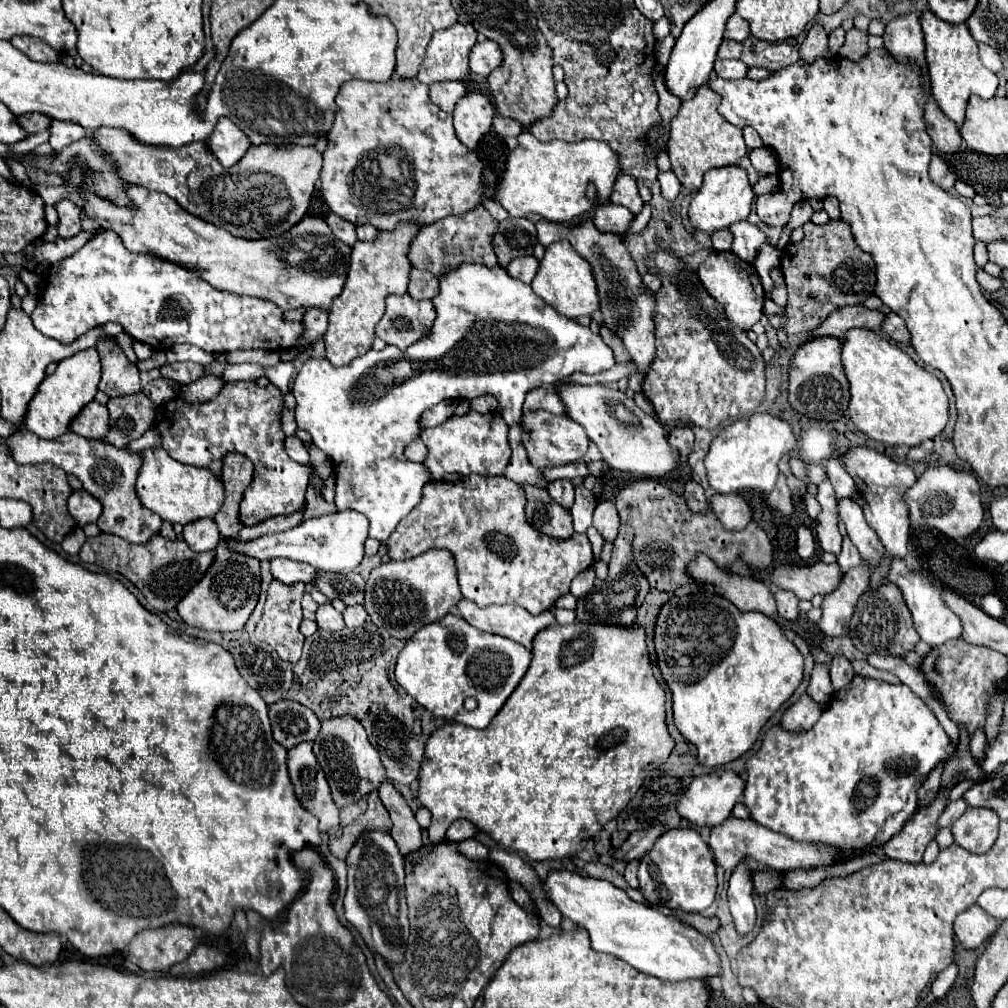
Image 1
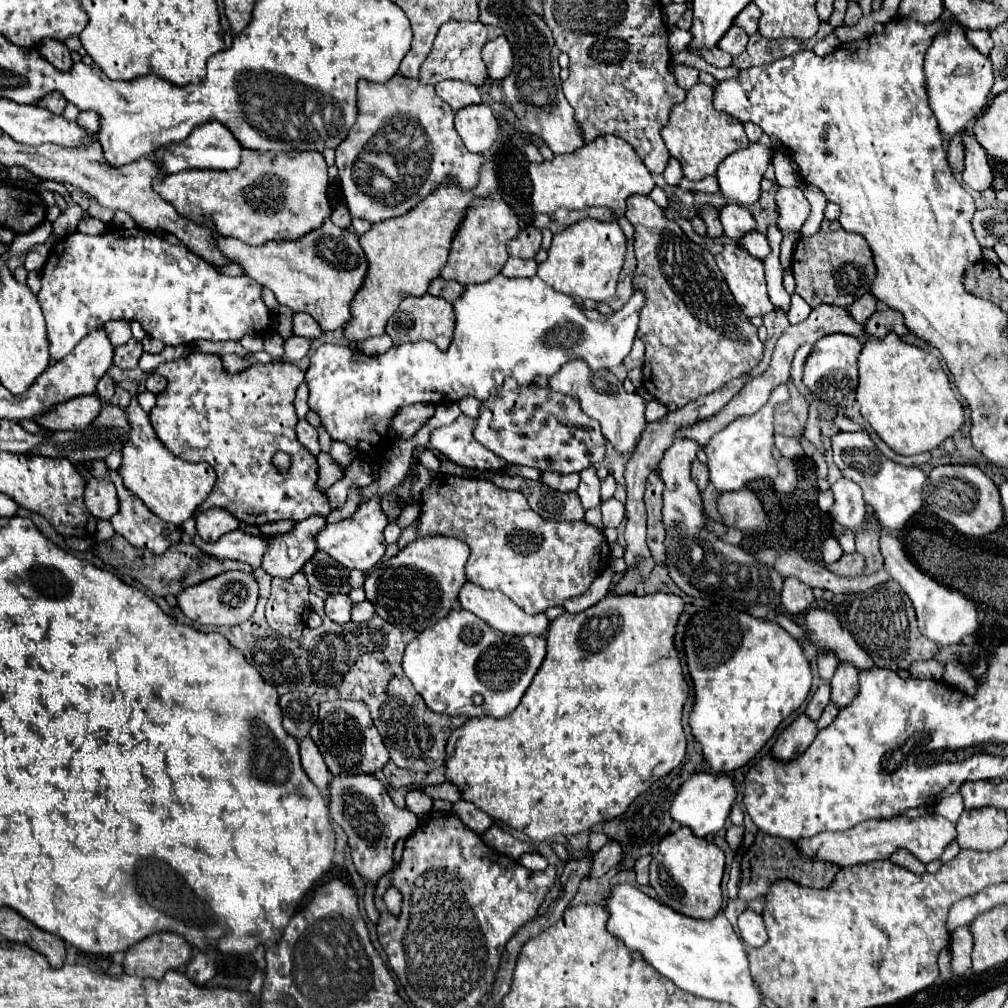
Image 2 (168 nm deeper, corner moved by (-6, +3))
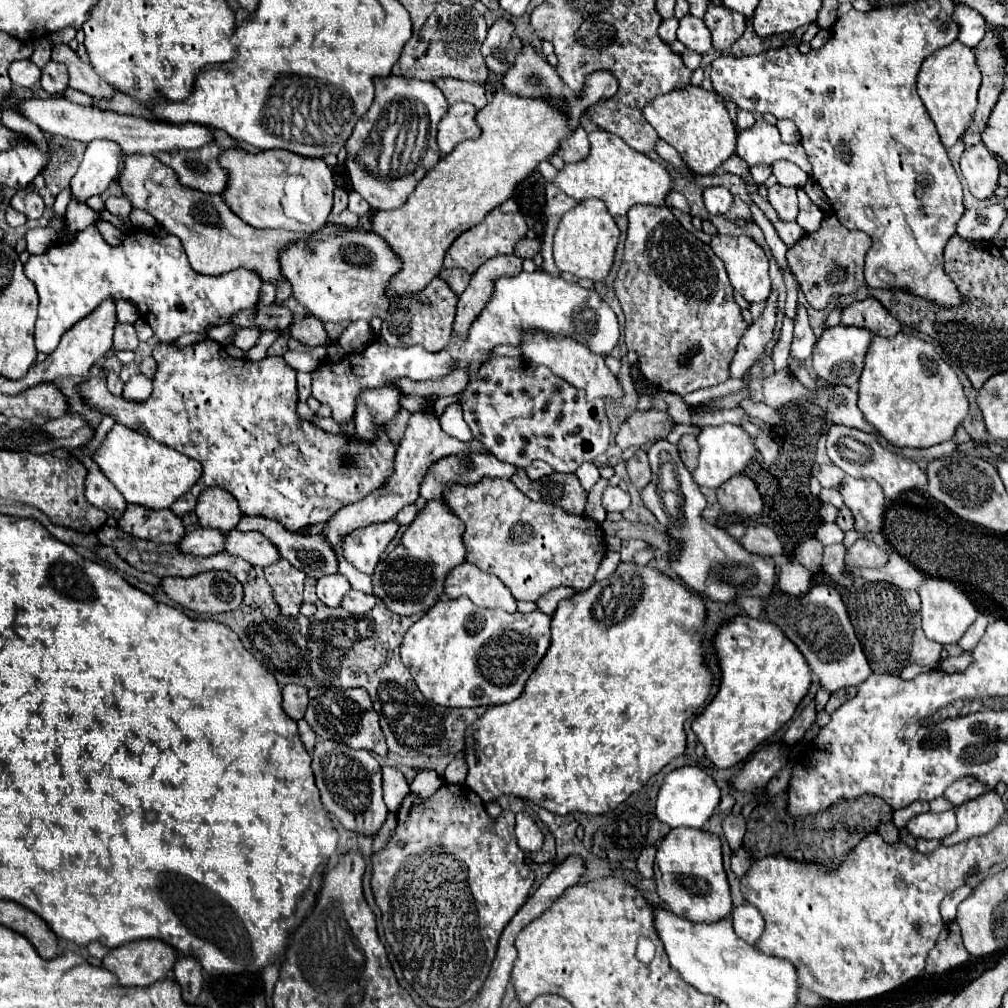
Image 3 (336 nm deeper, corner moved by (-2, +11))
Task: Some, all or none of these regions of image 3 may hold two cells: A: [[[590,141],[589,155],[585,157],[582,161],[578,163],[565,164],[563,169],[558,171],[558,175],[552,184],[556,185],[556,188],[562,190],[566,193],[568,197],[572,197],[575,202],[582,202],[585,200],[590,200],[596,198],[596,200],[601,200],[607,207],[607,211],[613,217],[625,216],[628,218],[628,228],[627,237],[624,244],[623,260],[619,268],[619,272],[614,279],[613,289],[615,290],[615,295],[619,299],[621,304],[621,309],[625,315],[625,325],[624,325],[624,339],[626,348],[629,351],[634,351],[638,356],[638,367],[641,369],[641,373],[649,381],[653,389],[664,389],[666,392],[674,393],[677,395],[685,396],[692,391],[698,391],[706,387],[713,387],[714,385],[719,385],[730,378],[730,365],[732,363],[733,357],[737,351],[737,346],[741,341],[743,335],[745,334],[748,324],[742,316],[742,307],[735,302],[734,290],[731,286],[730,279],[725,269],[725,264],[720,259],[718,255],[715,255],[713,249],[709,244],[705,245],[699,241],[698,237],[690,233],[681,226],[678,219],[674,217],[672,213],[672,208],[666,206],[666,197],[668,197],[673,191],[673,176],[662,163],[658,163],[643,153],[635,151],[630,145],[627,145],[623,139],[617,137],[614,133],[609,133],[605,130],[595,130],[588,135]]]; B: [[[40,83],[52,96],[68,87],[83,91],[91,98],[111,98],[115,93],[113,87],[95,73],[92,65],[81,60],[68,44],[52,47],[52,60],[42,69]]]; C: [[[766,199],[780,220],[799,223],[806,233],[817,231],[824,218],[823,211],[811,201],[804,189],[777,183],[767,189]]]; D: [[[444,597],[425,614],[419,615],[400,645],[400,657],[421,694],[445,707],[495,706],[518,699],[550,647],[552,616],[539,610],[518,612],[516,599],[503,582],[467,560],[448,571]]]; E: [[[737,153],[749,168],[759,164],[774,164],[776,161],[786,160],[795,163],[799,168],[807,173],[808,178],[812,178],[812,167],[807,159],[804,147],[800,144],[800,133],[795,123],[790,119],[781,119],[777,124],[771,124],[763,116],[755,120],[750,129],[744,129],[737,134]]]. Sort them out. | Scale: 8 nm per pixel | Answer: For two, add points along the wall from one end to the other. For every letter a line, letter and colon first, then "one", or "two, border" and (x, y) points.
A: two, border (665, 206), (635, 204), (626, 213), (626, 216)
B: two, border (51, 60), (62, 62), (66, 67), (68, 86)
C: two, border (798, 190), (797, 205), (796, 220)
D: two, border (445, 598), (456, 598), (465, 595), (481, 607), (499, 607), (507, 612), (517, 612)
E: two, border (776, 124), (782, 140), (788, 143), (799, 142)

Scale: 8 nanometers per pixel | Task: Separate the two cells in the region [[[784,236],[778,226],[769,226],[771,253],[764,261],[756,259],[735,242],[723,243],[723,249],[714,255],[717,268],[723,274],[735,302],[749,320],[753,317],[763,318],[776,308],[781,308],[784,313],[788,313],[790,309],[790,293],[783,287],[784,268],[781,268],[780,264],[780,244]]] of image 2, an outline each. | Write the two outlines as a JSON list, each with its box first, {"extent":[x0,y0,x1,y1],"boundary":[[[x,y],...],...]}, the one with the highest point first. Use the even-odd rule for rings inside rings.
[{"extent":[763,226,790,313],"boundary":[[[769,226],[768,239],[771,245],[771,253],[763,261],[763,264],[769,300],[774,303],[776,308],[781,308],[784,313],[788,313],[790,293],[787,293],[783,287],[784,268],[781,268],[780,264],[780,244],[784,236],[778,226]]]},{"extent":[714,242,776,320],"boundary":[[[725,242],[723,243],[723,249],[714,255],[717,268],[723,274],[727,286],[731,290],[735,302],[740,305],[741,312],[744,316],[748,317],[749,320],[753,317],[764,317],[771,313],[776,306],[769,300],[768,291],[766,289],[766,278],[764,271],[763,261],[756,259],[743,249],[740,244],[735,244],[735,242]]]}]

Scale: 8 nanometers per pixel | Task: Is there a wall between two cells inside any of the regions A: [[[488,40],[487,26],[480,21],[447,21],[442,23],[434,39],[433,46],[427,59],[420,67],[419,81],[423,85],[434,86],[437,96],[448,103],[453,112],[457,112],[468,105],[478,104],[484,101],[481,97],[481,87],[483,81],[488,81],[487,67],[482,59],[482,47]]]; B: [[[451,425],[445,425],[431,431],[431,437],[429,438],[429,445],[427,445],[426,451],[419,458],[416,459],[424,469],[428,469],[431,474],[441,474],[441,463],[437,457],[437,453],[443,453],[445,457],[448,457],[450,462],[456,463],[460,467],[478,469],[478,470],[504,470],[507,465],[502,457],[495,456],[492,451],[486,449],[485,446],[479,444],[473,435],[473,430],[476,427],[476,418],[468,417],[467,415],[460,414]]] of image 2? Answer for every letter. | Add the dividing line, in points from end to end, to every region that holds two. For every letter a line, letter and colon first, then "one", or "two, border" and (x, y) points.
A: two, border (433, 85), (441, 80), (455, 78), (480, 87)
B: one

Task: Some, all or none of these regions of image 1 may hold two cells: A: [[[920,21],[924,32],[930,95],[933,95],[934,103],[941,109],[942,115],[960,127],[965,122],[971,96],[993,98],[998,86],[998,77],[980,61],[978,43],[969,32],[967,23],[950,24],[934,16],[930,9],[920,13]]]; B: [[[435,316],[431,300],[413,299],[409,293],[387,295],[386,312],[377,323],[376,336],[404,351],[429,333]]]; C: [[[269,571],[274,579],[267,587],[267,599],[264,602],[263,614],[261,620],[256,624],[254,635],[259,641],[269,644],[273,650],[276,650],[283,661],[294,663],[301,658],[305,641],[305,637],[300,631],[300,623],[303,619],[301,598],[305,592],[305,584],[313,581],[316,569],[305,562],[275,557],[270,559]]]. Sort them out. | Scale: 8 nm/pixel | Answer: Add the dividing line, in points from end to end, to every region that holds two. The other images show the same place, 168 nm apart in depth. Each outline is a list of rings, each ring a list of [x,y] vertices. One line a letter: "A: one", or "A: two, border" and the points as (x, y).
A: one
B: one
C: two, border (274, 579), (288, 584), (297, 581), (301, 581), (304, 584)

